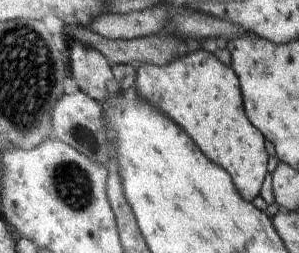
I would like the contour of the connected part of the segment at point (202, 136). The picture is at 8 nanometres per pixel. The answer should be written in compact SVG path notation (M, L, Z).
M199 46L161 65L143 64L136 69L137 95L171 118L213 163L231 176L239 195L252 202L260 195L267 175L265 136L248 119L237 74Z

